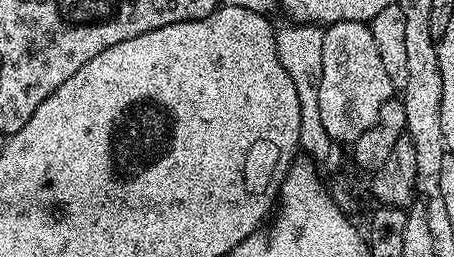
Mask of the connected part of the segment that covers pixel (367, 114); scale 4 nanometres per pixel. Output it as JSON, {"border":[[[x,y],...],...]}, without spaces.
{"border":[[[341,21],[325,26],[324,55],[322,56],[322,78],[320,79],[320,120],[324,122],[324,131],[336,143],[353,143],[376,123],[380,107],[395,96],[396,90],[392,79],[384,72],[384,62],[380,59],[380,50],[376,48],[376,39],[372,39],[369,24],[364,21]]]}

